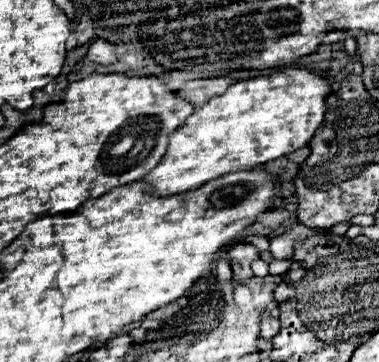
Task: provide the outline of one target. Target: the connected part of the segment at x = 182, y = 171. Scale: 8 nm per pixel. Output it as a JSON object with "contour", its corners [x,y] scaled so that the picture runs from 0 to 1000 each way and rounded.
{"contour":[[[744,188],[718,204],[691,204],[660,221],[617,227],[586,265],[565,265],[533,298],[517,298],[480,348],[470,348],[443,381],[443,414],[422,453],[391,475],[375,497],[391,508],[391,536],[401,541],[459,541],[475,530],[496,530],[528,519],[549,497],[580,492],[607,475],[660,470],[670,459],[728,442],[749,425],[765,425],[797,403],[807,403],[855,331],[860,282],[855,271],[871,260],[871,227],[860,215],[834,210],[818,193],[797,188]]]}

